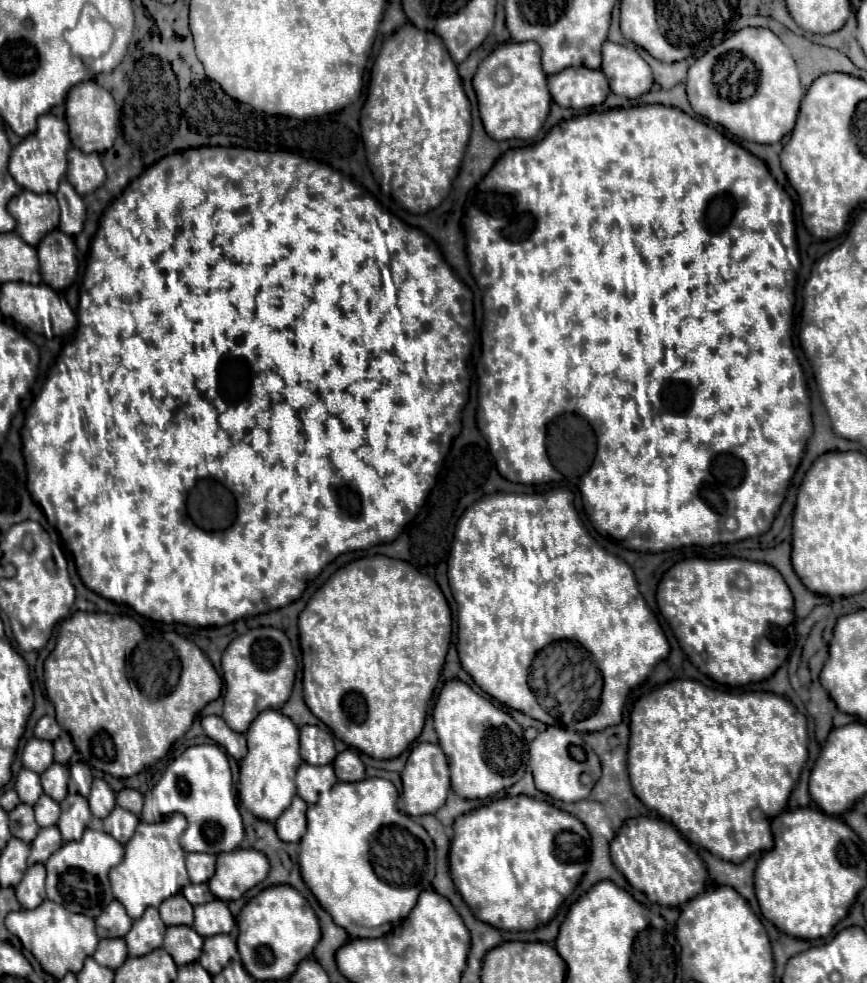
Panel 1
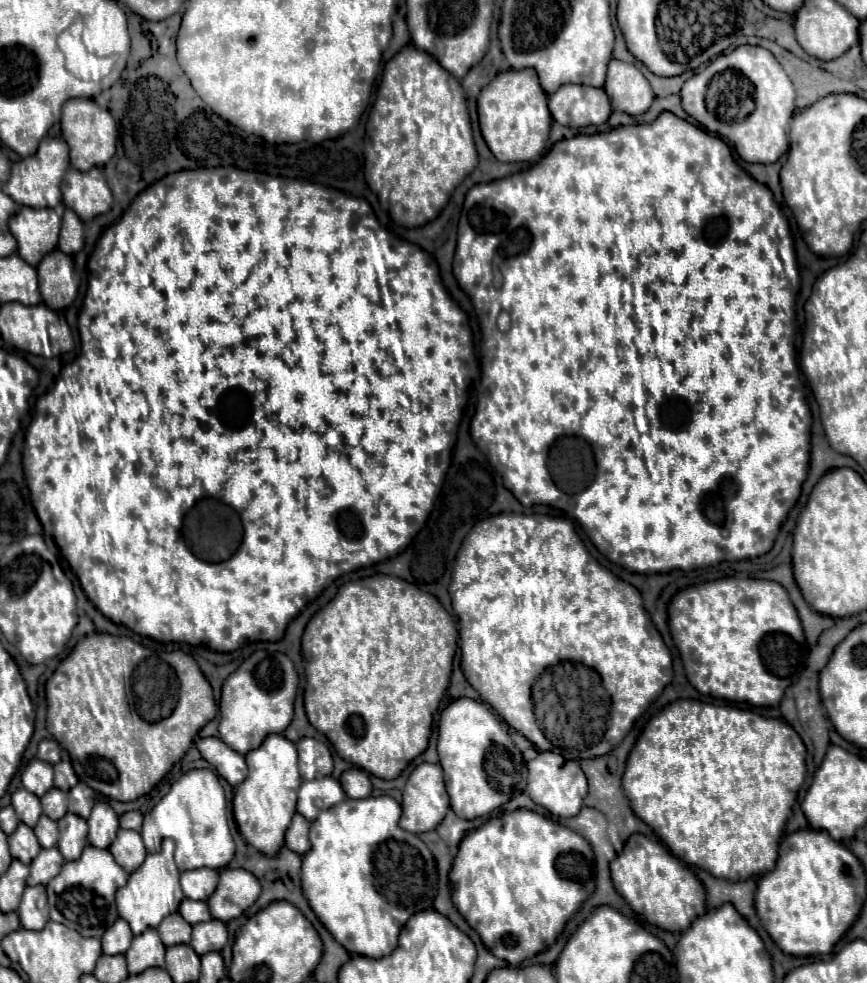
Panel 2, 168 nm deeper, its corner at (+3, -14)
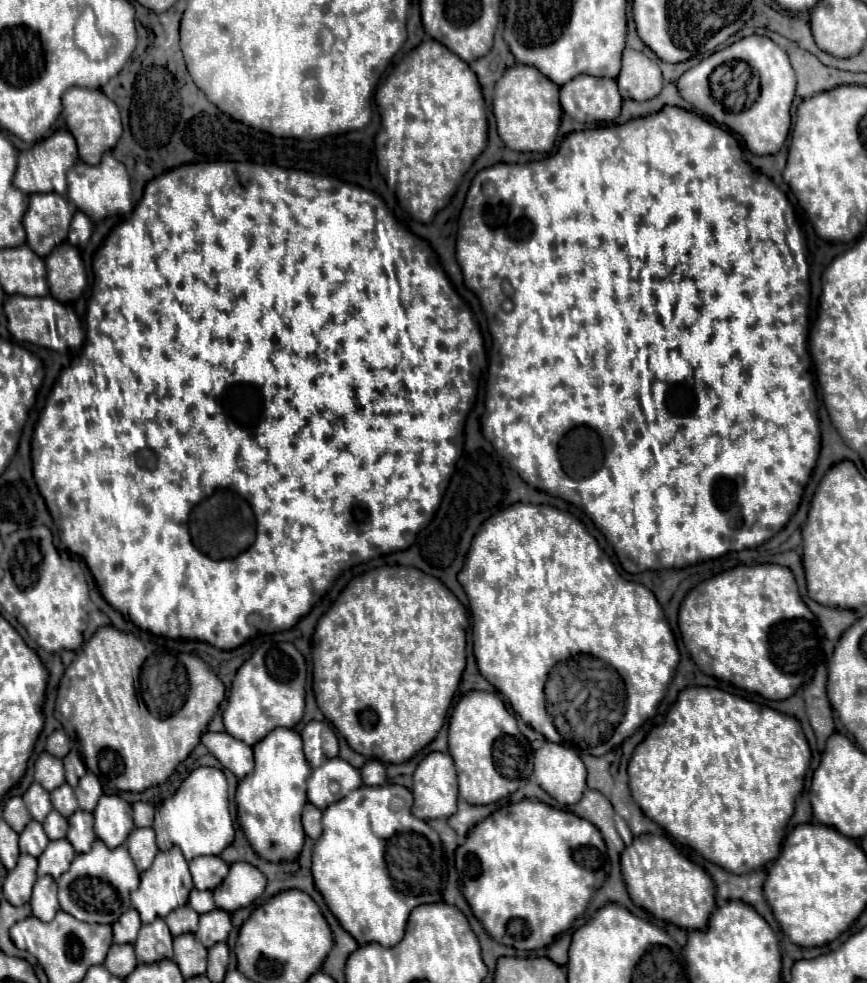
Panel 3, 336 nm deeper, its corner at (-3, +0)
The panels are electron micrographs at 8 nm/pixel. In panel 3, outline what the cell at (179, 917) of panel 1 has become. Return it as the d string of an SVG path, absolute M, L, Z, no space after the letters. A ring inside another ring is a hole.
M184 904L182 908L176 908L174 912L170 912L170 916L166 916L166 924L168 924L172 936L196 932L198 930L198 914L188 904Z

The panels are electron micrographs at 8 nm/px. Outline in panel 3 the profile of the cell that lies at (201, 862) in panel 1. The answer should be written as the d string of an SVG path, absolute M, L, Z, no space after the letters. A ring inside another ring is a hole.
M200 856L190 862L190 872L194 878L194 886L202 890L214 890L226 876L228 864L218 856Z

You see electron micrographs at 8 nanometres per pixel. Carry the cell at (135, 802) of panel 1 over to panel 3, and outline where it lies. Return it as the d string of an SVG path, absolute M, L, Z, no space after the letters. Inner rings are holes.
M136 802L134 806L134 824L138 828L148 828L154 824L154 806L148 802Z

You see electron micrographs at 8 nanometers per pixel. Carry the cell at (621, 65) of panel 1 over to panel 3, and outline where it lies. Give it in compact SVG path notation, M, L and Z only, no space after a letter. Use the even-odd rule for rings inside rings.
M626 48L622 56L622 72L616 78L620 94L636 102L650 100L660 94L664 80L660 66L646 54Z

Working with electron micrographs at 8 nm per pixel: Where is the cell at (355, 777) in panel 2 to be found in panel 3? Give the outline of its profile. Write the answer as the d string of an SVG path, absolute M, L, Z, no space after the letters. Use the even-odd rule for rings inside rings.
M368 760L360 772L362 772L362 780L366 786L382 786L388 782L386 766L378 760Z

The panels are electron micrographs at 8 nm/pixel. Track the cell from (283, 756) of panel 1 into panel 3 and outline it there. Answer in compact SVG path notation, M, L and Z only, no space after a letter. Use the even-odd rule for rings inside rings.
M276 728L254 746L254 772L246 776L236 790L238 824L252 850L268 862L294 862L304 846L302 808L306 804L306 780L310 764L302 754L302 738L296 730Z

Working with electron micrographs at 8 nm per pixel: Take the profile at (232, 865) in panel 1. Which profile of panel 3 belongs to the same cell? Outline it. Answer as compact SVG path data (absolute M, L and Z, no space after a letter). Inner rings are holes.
M236 862L230 866L226 880L214 888L214 904L226 912L236 912L250 906L266 888L266 876L246 862Z

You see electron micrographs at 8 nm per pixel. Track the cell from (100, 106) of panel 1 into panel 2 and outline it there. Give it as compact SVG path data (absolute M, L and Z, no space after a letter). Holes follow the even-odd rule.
M74 98L62 106L62 138L70 146L70 164L76 170L90 170L94 166L104 166L116 150L116 122L112 114L100 108L90 98Z

